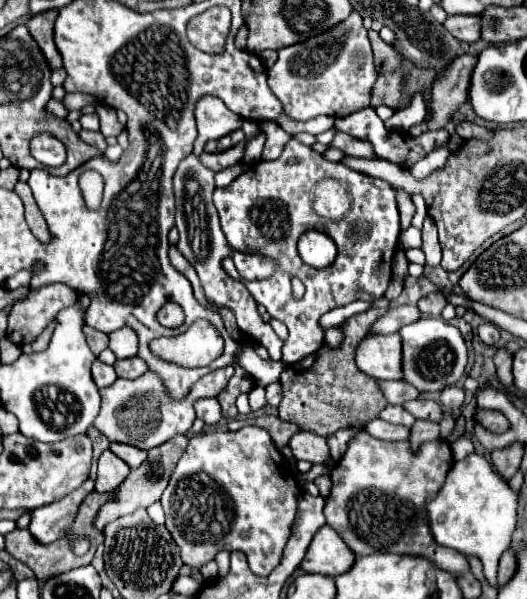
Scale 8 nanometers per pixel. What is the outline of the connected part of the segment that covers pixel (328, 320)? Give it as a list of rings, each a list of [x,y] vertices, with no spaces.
[[[358,300],[350,303],[344,307],[336,308],[320,318],[320,326],[323,331],[326,331],[330,327],[341,325],[351,316],[364,312],[371,307],[371,302]]]

